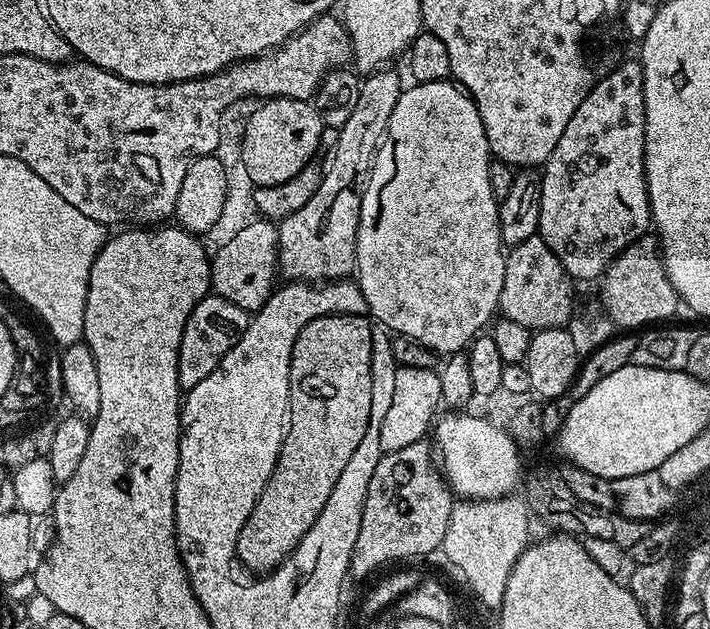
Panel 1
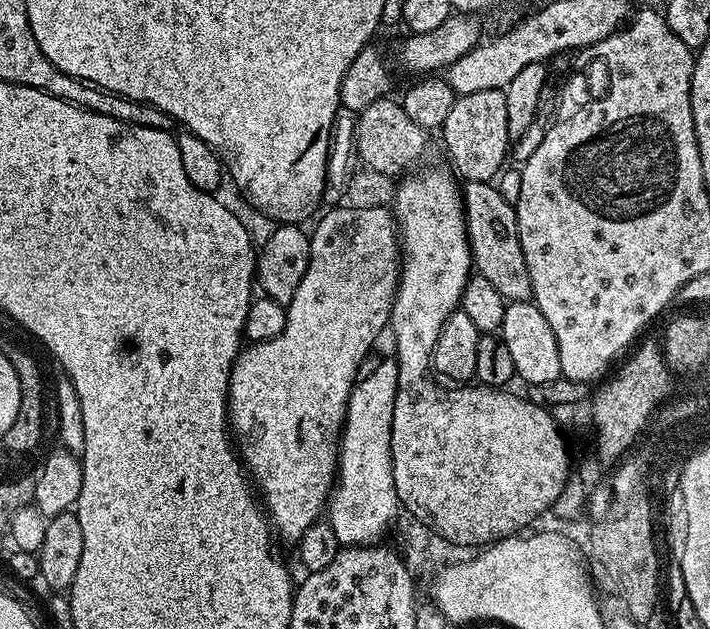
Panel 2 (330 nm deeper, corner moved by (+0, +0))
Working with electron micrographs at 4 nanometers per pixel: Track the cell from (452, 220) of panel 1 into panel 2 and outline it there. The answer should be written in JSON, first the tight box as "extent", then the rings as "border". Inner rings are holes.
{"extent":[390,167,570,550],"border":[[[421,167],[411,174],[405,175],[395,185],[395,195],[390,203],[390,211],[396,222],[396,230],[400,241],[400,255],[402,257],[400,285],[396,287],[396,297],[392,303],[392,318],[390,321],[390,332],[396,335],[394,359],[398,366],[398,394],[394,398],[394,422],[392,423],[392,433],[390,434],[390,446],[392,447],[392,490],[399,507],[401,504],[401,509],[404,512],[409,512],[415,518],[418,518],[420,522],[424,522],[426,526],[432,527],[442,538],[449,539],[460,550],[466,550],[471,544],[487,546],[496,543],[497,540],[505,540],[508,536],[523,533],[527,529],[528,521],[537,518],[543,512],[549,511],[555,499],[558,498],[560,488],[566,486],[570,475],[570,469],[568,469],[568,448],[564,445],[563,438],[560,437],[562,435],[561,427],[556,424],[551,411],[547,407],[540,407],[525,397],[514,397],[508,391],[505,391],[504,388],[486,388],[483,386],[475,386],[476,388],[468,388],[472,386],[444,386],[448,388],[439,388],[435,384],[437,381],[430,375],[430,369],[432,368],[431,355],[427,351],[412,352],[412,348],[430,350],[436,345],[436,332],[432,330],[440,329],[446,322],[446,318],[450,318],[450,314],[459,309],[460,299],[464,297],[464,292],[468,289],[468,281],[474,272],[472,250],[469,247],[468,218],[464,210],[461,185],[458,183],[457,177],[447,167],[445,167],[446,169],[423,168]]]}

